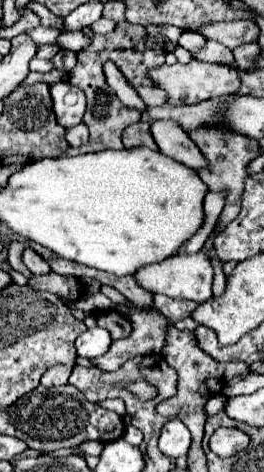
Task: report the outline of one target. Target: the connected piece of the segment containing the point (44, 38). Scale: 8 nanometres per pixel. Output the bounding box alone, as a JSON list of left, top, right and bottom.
[27,26,59,46]

